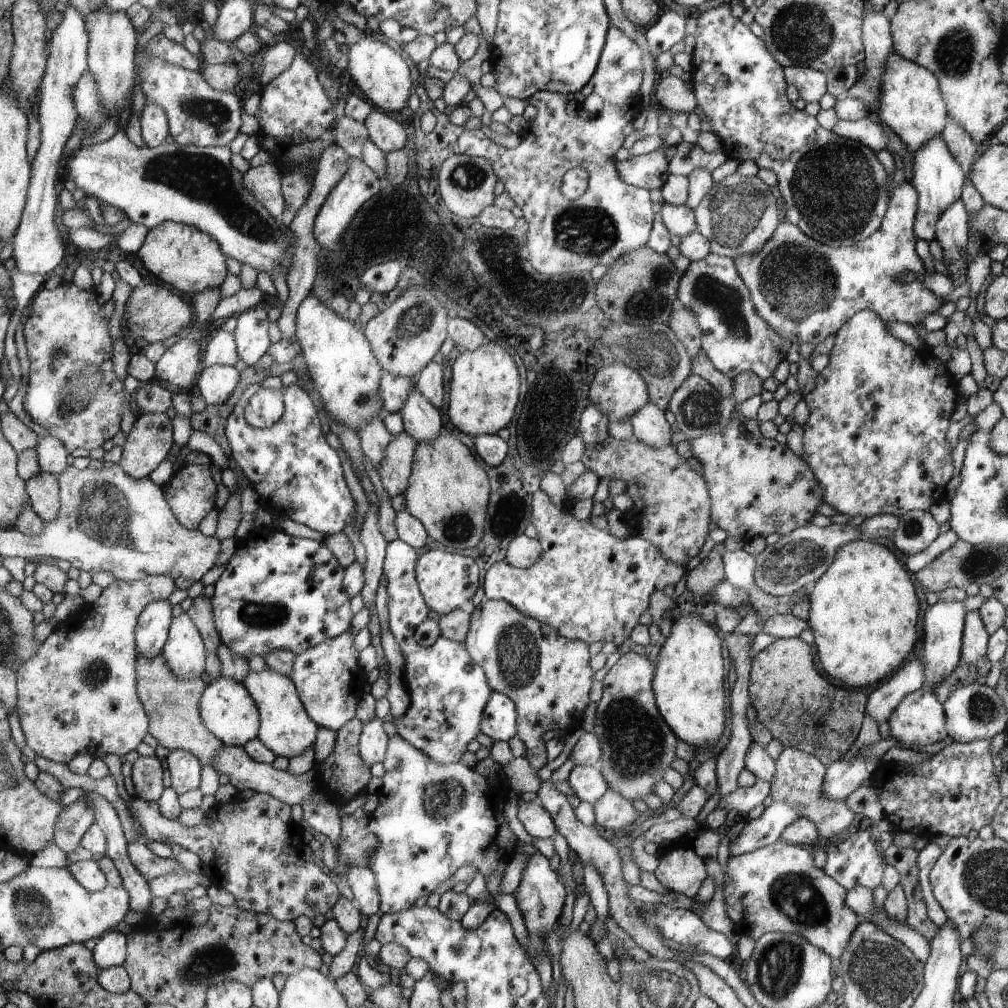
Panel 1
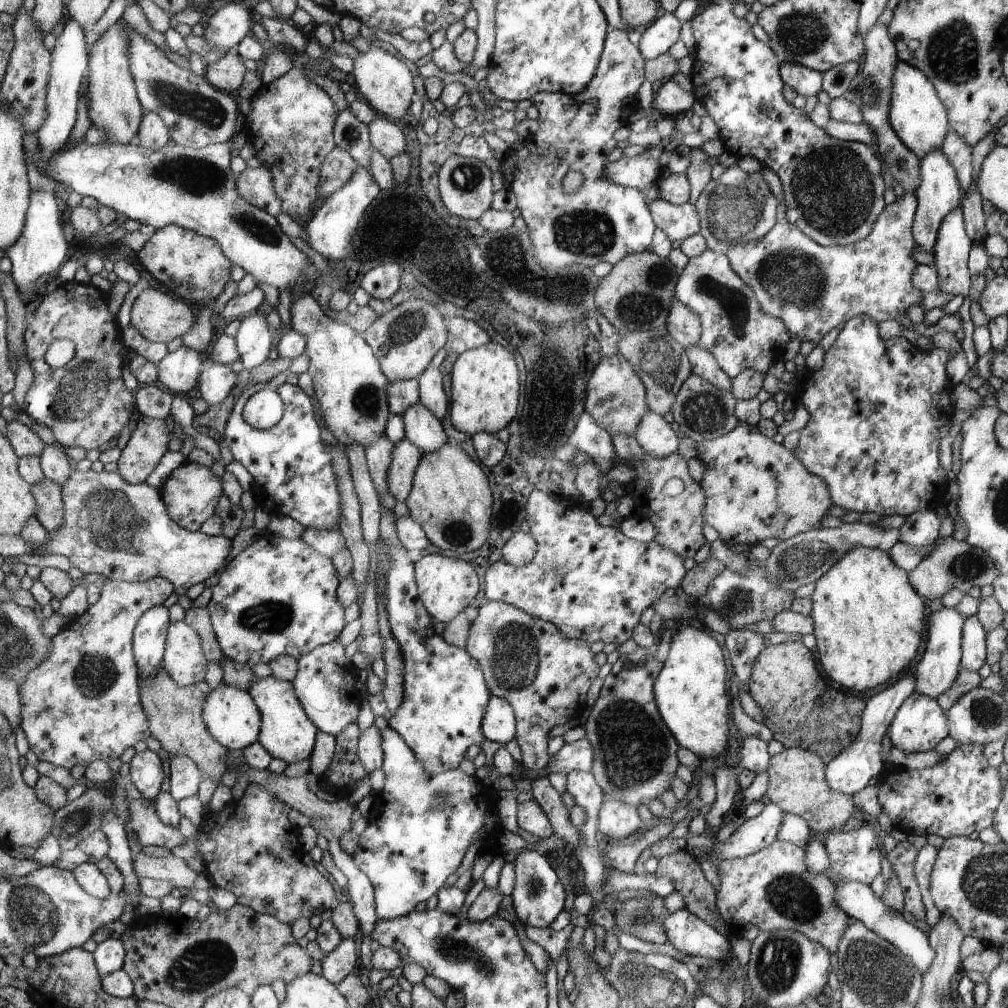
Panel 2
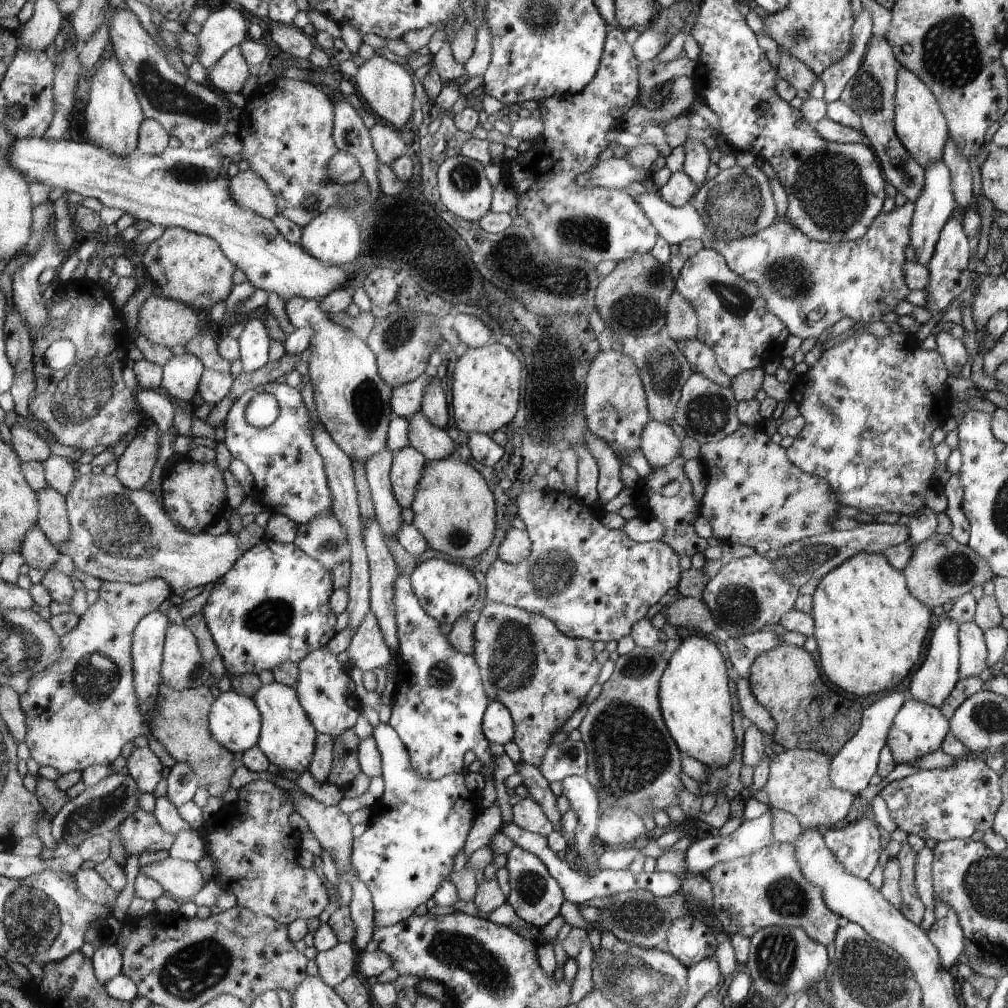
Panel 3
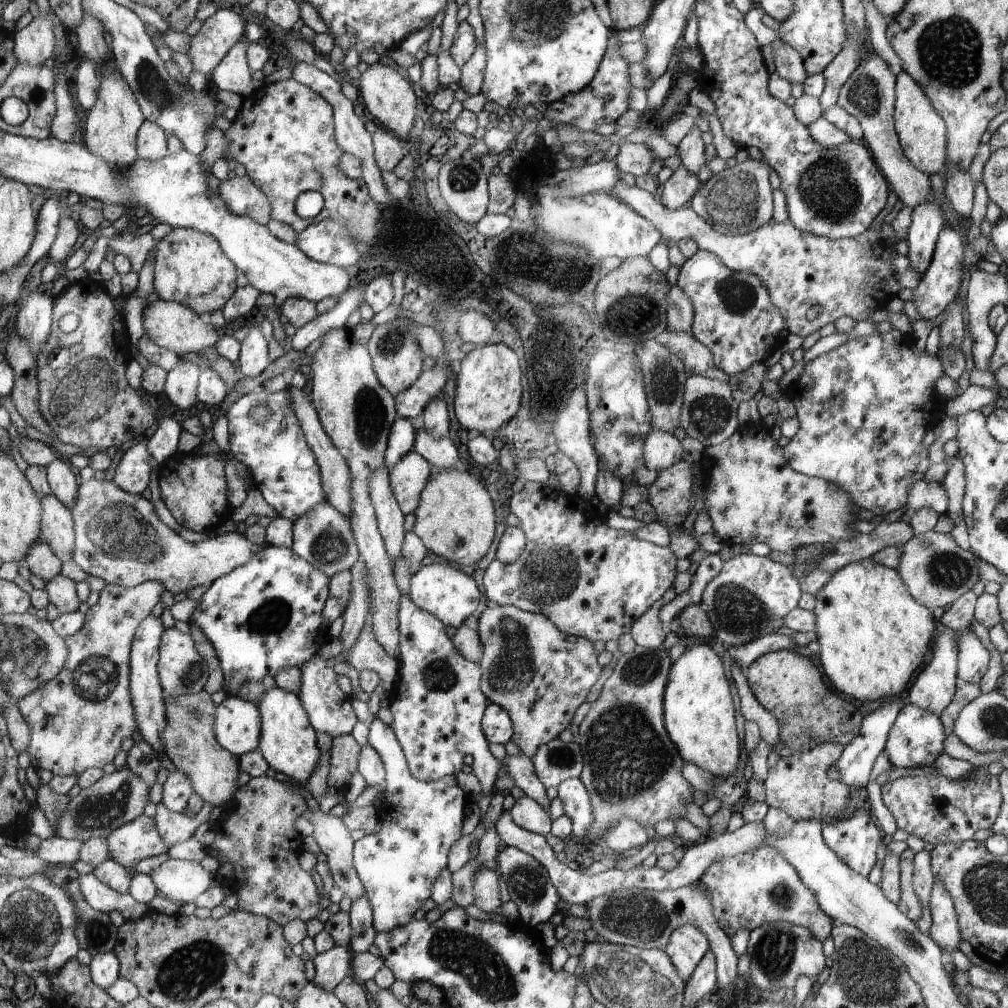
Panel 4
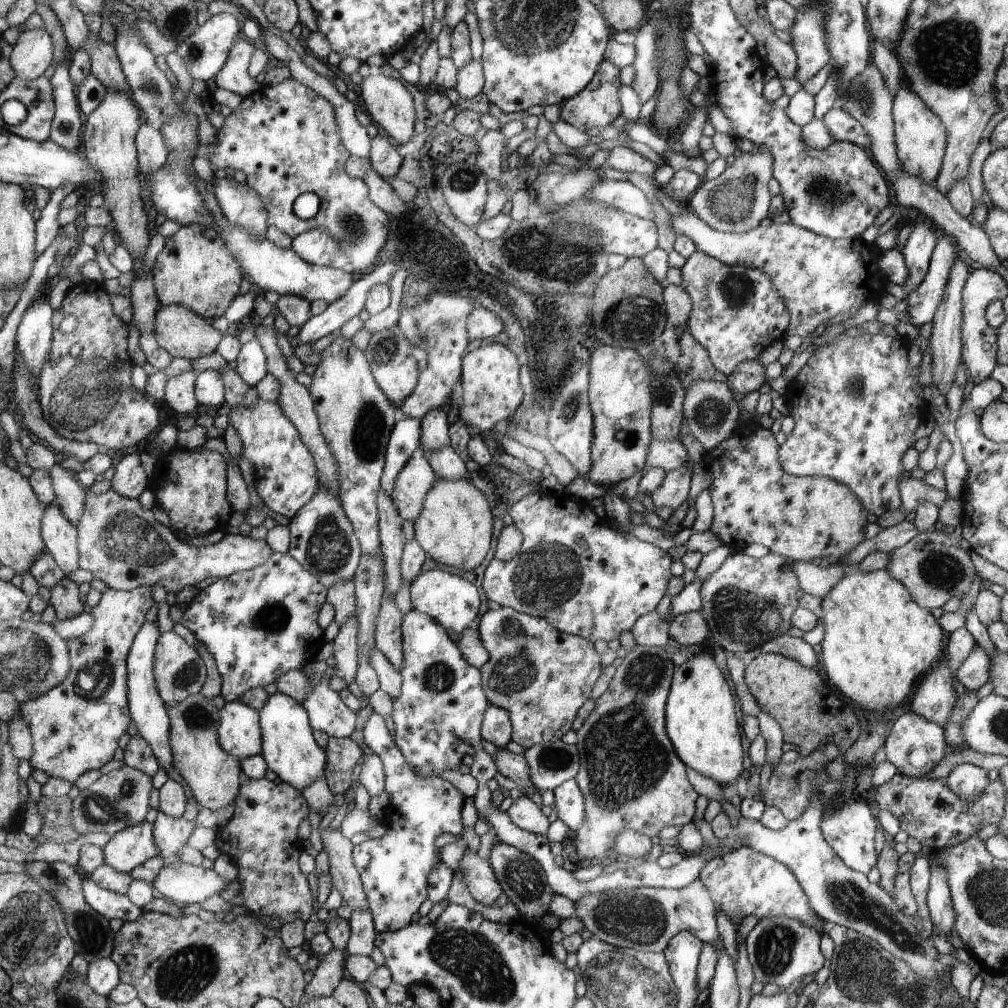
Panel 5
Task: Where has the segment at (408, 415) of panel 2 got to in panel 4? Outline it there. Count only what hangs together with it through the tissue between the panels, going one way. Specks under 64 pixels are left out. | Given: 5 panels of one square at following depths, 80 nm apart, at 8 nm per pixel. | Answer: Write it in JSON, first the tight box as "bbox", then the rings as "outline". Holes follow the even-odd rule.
{"bbox":[412,428,463,471],"outline":[[[424,428],[416,429],[412,451],[424,456],[432,464],[434,471],[442,470],[442,468],[463,467],[454,442],[446,436],[432,438]]]}

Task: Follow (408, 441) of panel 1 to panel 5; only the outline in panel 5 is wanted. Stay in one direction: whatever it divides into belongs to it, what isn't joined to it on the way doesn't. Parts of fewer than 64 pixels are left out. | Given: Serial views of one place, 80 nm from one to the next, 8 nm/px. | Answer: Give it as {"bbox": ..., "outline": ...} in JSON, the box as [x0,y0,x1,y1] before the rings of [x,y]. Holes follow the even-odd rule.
{"bbox":[391,448,437,521],"outline":[[[419,448],[398,472],[391,493],[398,514],[404,521],[416,521],[424,506],[426,494],[437,480],[428,457]]]}

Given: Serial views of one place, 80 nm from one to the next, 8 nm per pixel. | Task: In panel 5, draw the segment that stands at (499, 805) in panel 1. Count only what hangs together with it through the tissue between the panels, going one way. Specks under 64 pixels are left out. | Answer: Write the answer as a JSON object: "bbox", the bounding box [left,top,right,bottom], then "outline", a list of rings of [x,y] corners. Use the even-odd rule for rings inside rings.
{"bbox":[353,712,464,933],"outline":[[[373,712],[366,722],[362,732],[364,732],[364,743],[382,760],[385,766],[385,790],[390,794],[390,804],[388,805],[388,815],[385,820],[388,832],[382,838],[370,839],[353,846],[353,864],[360,876],[366,899],[368,900],[369,912],[373,917],[373,924],[377,933],[386,933],[399,930],[412,923],[412,916],[418,912],[422,902],[426,900],[426,890],[429,890],[429,876],[433,872],[434,866],[440,865],[438,850],[434,846],[434,840],[438,834],[446,834],[450,839],[460,837],[462,828],[462,804],[464,796],[460,794],[452,782],[441,777],[422,776],[406,762],[404,752],[392,739],[392,735],[386,726],[385,719]]]}

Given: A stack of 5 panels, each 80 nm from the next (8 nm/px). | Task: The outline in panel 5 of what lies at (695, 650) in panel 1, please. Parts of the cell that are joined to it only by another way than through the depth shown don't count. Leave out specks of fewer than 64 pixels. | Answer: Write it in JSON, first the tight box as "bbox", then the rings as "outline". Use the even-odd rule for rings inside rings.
{"bbox":[665,652,744,787],"outline":[[[701,652],[675,668],[666,702],[665,730],[682,763],[702,776],[712,778],[722,787],[732,784],[742,774],[744,748],[736,718],[736,698],[712,655]]]}

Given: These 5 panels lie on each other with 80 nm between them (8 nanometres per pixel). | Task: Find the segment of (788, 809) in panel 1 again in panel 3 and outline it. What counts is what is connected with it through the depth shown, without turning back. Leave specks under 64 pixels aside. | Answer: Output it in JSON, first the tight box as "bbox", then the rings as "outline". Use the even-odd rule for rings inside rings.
{"bbox":[685,807,775,876],"outline":[[[770,807],[766,814],[762,814],[760,818],[744,821],[737,830],[734,830],[732,834],[728,834],[728,836],[708,836],[704,840],[693,841],[685,853],[686,870],[692,876],[706,874],[710,868],[713,868],[720,862],[746,857],[758,850],[762,850],[762,848],[766,848],[766,846],[775,841],[774,832],[772,832],[772,824],[774,824],[774,816],[772,814],[774,814],[774,809]]]}

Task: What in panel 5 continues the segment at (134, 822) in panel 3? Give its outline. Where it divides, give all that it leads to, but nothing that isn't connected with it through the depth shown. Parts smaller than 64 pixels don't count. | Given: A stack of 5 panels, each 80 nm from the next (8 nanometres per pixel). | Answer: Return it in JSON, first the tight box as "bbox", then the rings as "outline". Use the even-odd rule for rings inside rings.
{"bbox":[102,821,160,874],"outline":[[[146,821],[112,835],[112,840],[108,840],[102,850],[104,864],[125,874],[130,874],[134,868],[160,854],[160,848],[154,842],[154,826]]]}

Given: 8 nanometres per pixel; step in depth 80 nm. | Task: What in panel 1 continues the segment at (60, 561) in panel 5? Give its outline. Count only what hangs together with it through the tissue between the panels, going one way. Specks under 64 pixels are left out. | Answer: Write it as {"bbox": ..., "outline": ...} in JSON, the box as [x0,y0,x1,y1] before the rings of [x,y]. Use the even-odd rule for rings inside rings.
{"bbox":[25,472,61,522],"outline":[[[38,472],[25,481],[30,498],[30,506],[43,522],[52,522],[61,509],[61,496],[58,496],[58,480],[48,472]]]}

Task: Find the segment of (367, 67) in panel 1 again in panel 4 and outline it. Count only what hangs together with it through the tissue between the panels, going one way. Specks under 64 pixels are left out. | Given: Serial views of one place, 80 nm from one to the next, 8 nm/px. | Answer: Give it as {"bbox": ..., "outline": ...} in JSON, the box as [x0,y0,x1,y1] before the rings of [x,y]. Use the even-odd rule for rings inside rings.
{"bbox":[354,62,418,138],"outline":[[[379,62],[370,65],[366,72],[362,73],[359,81],[354,82],[359,96],[362,97],[364,107],[372,114],[372,118],[382,124],[384,128],[392,131],[393,134],[401,135],[406,138],[414,122],[416,122],[416,102],[418,98],[414,96],[414,90],[410,86],[410,79],[400,76],[394,68],[386,68]]]}

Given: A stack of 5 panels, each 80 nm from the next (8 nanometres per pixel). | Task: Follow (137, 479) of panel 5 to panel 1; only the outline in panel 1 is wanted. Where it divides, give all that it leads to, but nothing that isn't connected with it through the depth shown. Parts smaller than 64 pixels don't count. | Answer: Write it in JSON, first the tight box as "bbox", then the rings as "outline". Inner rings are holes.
{"bbox":[118,413,172,478],"outline":[[[164,413],[140,414],[128,434],[118,465],[132,478],[148,478],[172,448],[172,422]]]}

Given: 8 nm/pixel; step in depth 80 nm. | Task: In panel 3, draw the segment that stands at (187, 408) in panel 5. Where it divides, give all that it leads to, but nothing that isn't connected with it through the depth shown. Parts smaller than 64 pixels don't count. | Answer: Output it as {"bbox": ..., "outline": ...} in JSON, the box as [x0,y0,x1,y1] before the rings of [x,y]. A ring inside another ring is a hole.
{"bbox":[162,353,205,402],"outline":[[[191,353],[174,355],[162,366],[162,388],[172,398],[190,402],[199,391],[200,376],[205,367]]]}

